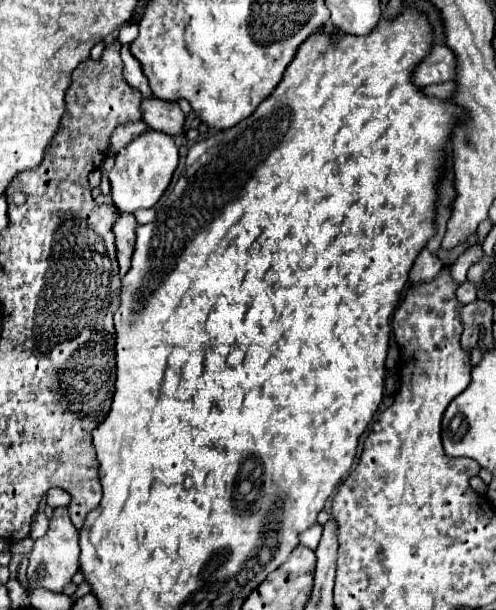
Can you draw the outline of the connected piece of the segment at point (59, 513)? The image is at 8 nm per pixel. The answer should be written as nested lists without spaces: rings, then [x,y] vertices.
[[[66,506],[54,508],[54,516],[50,518],[48,532],[34,542],[34,548],[32,548],[28,558],[30,558],[30,564],[28,564],[30,586],[42,586],[42,588],[48,588],[52,592],[62,592],[62,588],[78,572],[78,558],[80,558],[78,530],[74,528]]]

